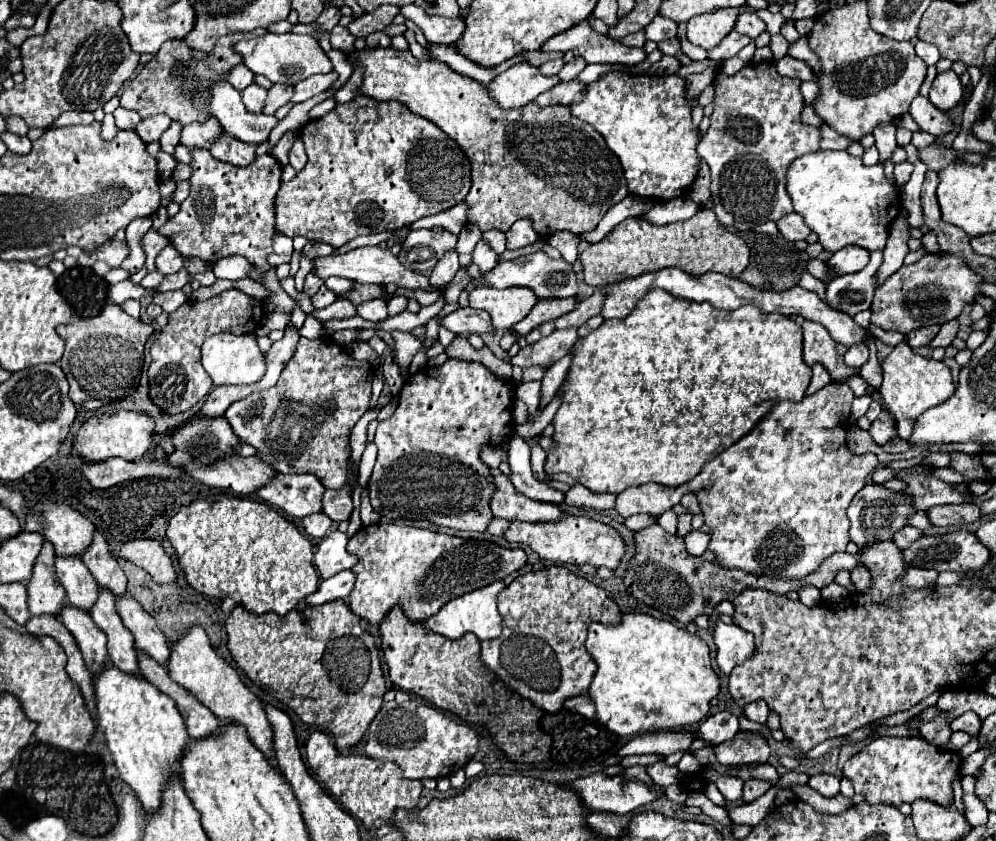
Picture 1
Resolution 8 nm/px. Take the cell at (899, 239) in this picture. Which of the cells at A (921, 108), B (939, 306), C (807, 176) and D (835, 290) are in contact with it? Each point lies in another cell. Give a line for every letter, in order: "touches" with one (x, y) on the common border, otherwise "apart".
A: apart
B: touches (889, 276)
C: touches (886, 240)
D: touches (878, 269)

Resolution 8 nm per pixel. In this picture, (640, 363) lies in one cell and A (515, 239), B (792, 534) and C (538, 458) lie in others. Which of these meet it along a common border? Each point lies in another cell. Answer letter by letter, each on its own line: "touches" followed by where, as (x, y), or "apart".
A: apart
B: touches (745, 434)
C: touches (544, 463)

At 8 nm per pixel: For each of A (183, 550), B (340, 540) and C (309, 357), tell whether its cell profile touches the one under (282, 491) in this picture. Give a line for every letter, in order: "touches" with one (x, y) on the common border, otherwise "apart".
A: touches (275, 509)
B: apart
C: touches (305, 473)

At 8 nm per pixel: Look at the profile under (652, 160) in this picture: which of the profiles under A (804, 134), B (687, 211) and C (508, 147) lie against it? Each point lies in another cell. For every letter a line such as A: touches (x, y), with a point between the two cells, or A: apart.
A: touches (696, 150)
B: touches (671, 198)
C: touches (605, 144)

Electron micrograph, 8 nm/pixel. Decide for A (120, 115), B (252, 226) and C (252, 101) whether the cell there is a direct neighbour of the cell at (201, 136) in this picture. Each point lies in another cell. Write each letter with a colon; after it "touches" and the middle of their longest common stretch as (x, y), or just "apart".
A: apart
B: touches (200, 147)
C: apart

